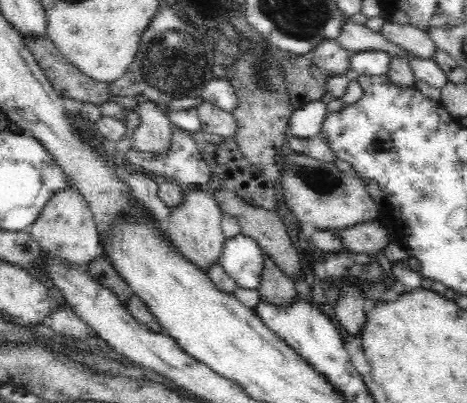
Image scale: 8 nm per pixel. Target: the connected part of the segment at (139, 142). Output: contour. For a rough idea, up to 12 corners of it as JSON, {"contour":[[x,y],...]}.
{"contour":[[138,95],[138,153],[168,153],[172,121],[156,101]]}

